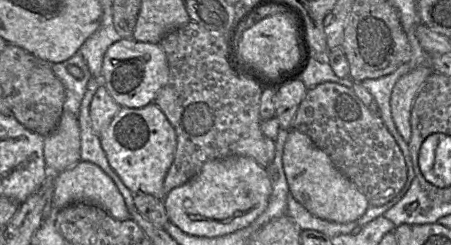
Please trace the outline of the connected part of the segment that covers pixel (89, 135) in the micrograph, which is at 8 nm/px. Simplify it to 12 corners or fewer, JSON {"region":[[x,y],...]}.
{"region":[[101,77],[90,78],[77,116],[80,159],[99,166],[116,183],[99,134],[91,126],[90,103]]}

